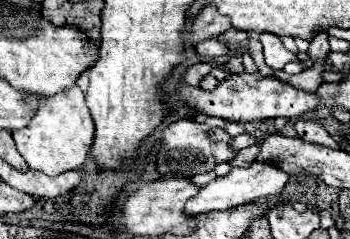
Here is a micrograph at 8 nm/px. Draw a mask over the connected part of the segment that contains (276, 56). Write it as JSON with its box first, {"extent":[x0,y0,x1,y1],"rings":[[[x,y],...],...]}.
{"extent":[261,33,295,69],"rings":[[[261,33],[261,43],[263,43],[263,55],[265,55],[265,63],[271,69],[283,69],[285,63],[295,61],[295,53],[287,51],[281,43],[281,39],[273,33]]]}

